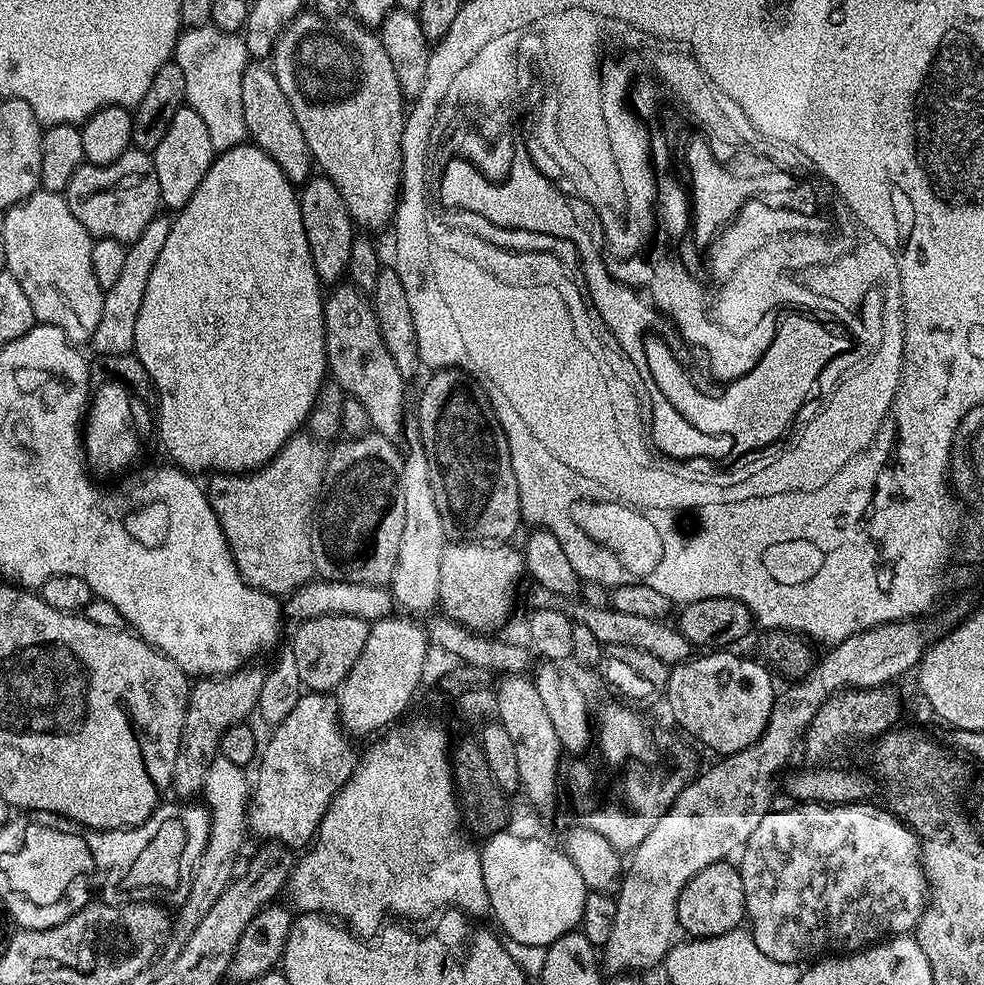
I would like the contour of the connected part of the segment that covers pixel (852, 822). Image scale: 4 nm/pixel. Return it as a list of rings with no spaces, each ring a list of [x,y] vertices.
[[[872,802],[859,804],[797,803],[795,807],[784,808],[781,812],[768,811],[762,818],[762,822],[758,822],[754,834],[750,834],[750,838],[744,843],[738,856],[742,886],[746,890],[746,920],[749,925],[752,923],[750,931],[758,950],[762,950],[766,958],[774,958],[774,962],[800,966],[813,958],[823,957],[825,954],[851,954],[885,938],[915,933],[916,923],[920,921],[924,909],[930,903],[930,880],[922,863],[920,841],[917,840],[916,833],[887,807],[875,808]]]

